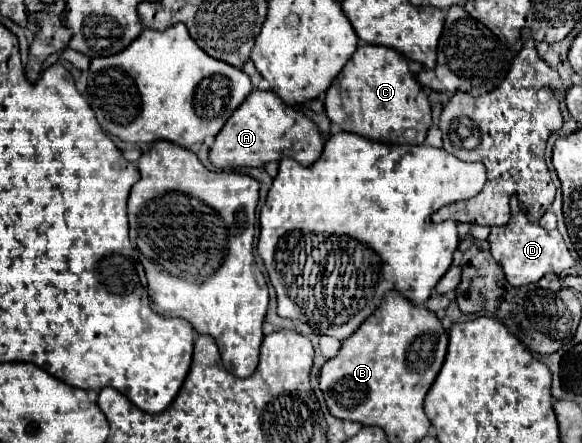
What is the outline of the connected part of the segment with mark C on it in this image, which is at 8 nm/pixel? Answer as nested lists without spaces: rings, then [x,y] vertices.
[[[359,45],[341,69],[325,97],[327,117],[343,131],[391,145],[421,145],[431,125],[431,107],[425,91],[409,71],[407,59],[381,45]]]

